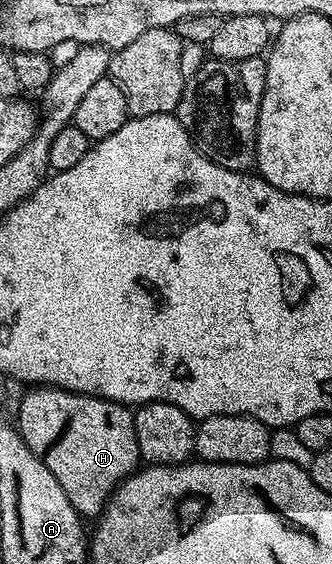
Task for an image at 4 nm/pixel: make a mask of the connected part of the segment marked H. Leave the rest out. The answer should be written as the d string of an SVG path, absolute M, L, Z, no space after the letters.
M35 386L19 400L19 420L17 427L23 440L49 466L49 474L57 478L65 498L79 511L80 517L98 518L103 515L107 500L115 492L117 485L140 467L137 430L132 409L126 404L118 404L100 396L86 396L80 392L70 392L64 388Z

